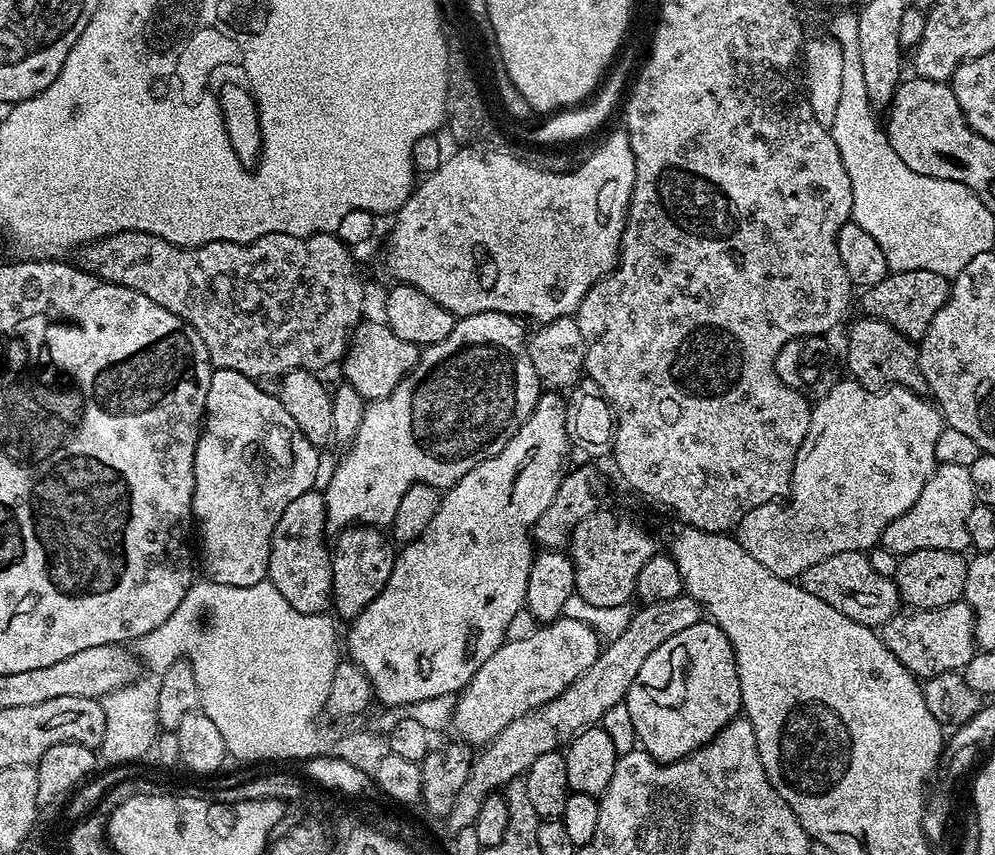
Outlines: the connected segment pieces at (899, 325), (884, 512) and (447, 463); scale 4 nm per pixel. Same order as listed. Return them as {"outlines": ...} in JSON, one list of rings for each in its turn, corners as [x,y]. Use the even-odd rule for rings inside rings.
{"outlines":[[[[930,270],[889,271],[878,286],[863,289],[858,296],[860,308],[865,317],[873,320],[885,320],[895,332],[900,332],[907,340],[919,342],[924,339],[926,330],[938,314],[938,310],[948,300],[950,291],[949,277],[934,274]]],[[[843,379],[838,381],[820,401],[815,401],[812,404],[810,430],[806,430],[806,438],[802,438],[802,446],[798,450],[798,458],[794,462],[794,470],[792,471],[790,495],[784,502],[788,504],[773,502],[758,506],[754,510],[750,510],[750,514],[746,514],[746,518],[742,518],[742,522],[736,525],[734,529],[735,538],[746,550],[746,554],[758,558],[758,562],[762,562],[762,566],[766,566],[766,570],[770,570],[776,576],[799,578],[803,572],[810,570],[810,566],[814,566],[814,562],[822,562],[822,558],[830,558],[830,554],[842,554],[843,552],[867,553],[877,547],[881,543],[886,526],[890,526],[890,522],[894,522],[894,518],[898,518],[910,506],[914,506],[914,502],[918,502],[918,494],[922,494],[922,486],[926,486],[932,472],[938,467],[936,462],[938,434],[945,428],[946,424],[942,419],[939,407],[931,399],[925,398],[917,392],[911,392],[909,388],[889,386],[873,390],[863,388],[854,379]]],[[[479,312],[473,316],[459,317],[454,330],[450,330],[450,334],[446,334],[446,338],[442,338],[442,342],[427,345],[421,351],[420,357],[416,359],[416,365],[410,369],[407,376],[402,378],[402,382],[398,382],[398,386],[394,386],[394,390],[390,390],[390,394],[386,398],[365,403],[357,432],[354,433],[347,445],[349,446],[348,453],[337,462],[336,469],[333,470],[332,477],[328,480],[328,485],[322,488],[329,529],[391,525],[394,513],[402,503],[402,494],[406,494],[406,490],[410,486],[425,484],[441,490],[453,488],[461,478],[470,474],[470,470],[474,470],[474,466],[478,466],[478,462],[498,454],[498,450],[502,450],[502,446],[506,446],[506,442],[510,442],[510,438],[514,438],[514,434],[520,429],[522,422],[526,422],[526,418],[530,418],[542,391],[538,374],[528,357],[526,332],[520,329],[520,324],[521,321],[517,317],[507,316],[501,312]]]]}

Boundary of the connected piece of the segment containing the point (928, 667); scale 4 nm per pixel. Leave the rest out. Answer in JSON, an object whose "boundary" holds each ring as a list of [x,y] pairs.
{"boundary":[[[963,602],[941,608],[908,608],[895,612],[882,626],[882,639],[890,654],[894,654],[894,658],[898,658],[898,662],[902,662],[902,666],[906,666],[906,670],[910,670],[921,681],[934,678],[934,674],[963,670],[978,651],[976,619],[972,616],[972,607]]]}

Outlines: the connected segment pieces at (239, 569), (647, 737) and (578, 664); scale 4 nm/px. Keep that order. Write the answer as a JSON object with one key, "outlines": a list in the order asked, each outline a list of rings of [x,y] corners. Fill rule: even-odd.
{"outlines":[[[[217,368],[210,378],[210,390],[206,394],[206,406],[204,407],[204,419],[200,429],[200,437],[196,443],[196,453],[194,454],[194,498],[192,499],[192,514],[195,523],[200,528],[200,544],[204,549],[199,549],[198,556],[204,559],[204,572],[209,581],[214,584],[225,584],[226,586],[254,586],[265,583],[268,574],[268,559],[272,549],[272,535],[274,526],[278,526],[278,518],[286,514],[286,506],[298,498],[298,494],[306,494],[313,491],[316,480],[316,452],[317,445],[311,444],[306,439],[301,439],[300,443],[300,464],[296,464],[296,440],[298,433],[294,426],[294,418],[286,414],[286,406],[282,406],[279,395],[264,392],[260,389],[257,381],[246,378],[238,374],[238,370],[226,370]]],[[[701,622],[686,626],[686,630],[674,634],[674,638],[666,638],[666,642],[662,642],[662,646],[658,646],[646,662],[642,662],[642,670],[638,670],[638,674],[634,674],[634,682],[630,682],[626,703],[643,751],[649,752],[661,764],[685,760],[691,752],[697,752],[703,744],[708,744],[728,723],[741,715],[736,651],[717,624]]],[[[567,618],[537,627],[536,632],[530,634],[530,638],[508,640],[498,650],[494,650],[494,654],[490,654],[490,658],[486,658],[482,666],[478,666],[474,678],[464,687],[463,692],[459,693],[456,713],[450,721],[451,731],[456,731],[455,739],[468,746],[489,744],[495,736],[502,734],[502,730],[506,730],[506,726],[510,726],[510,722],[514,722],[514,718],[522,718],[527,712],[541,708],[546,702],[558,698],[558,694],[562,694],[583,672],[594,666],[601,651],[602,640],[594,629],[586,626],[586,622]]]]}

